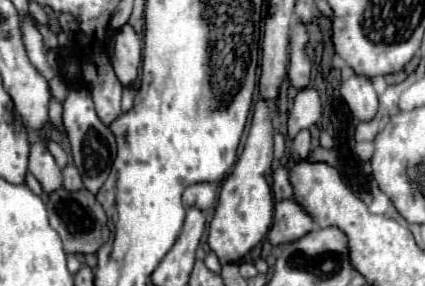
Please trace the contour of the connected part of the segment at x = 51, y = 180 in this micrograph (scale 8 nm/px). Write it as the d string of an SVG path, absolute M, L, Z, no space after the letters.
M30 143L28 169L40 181L40 185L46 193L52 193L52 189L62 187L60 169L48 151L48 143Z

